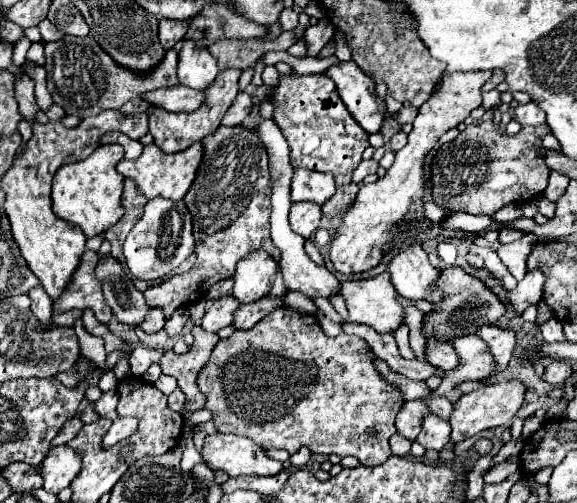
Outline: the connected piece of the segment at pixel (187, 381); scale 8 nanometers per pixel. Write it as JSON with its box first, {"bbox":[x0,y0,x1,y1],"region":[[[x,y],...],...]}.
{"bbox":[158,326,218,412],"region":[[[200,326],[192,328],[192,336],[194,346],[186,354],[174,354],[168,350],[158,362],[162,374],[170,374],[178,380],[178,388],[186,396],[186,412],[194,412],[206,404],[206,396],[200,392],[196,378],[218,342],[218,336],[214,332],[204,332]]]}

